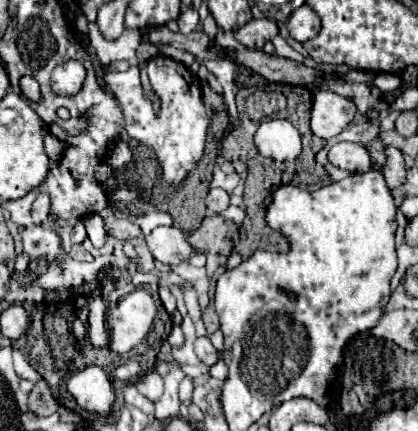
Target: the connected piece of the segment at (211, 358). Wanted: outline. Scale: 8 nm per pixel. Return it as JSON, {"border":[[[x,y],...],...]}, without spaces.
{"border":[[[204,336],[204,338],[198,338],[194,342],[194,348],[196,348],[196,354],[198,358],[206,364],[206,366],[212,366],[218,362],[218,350],[212,346],[212,342]]]}

